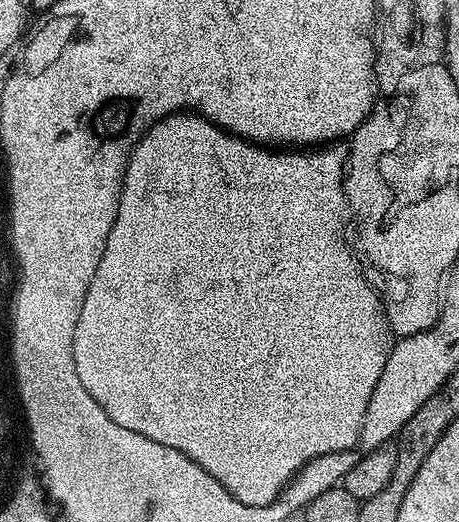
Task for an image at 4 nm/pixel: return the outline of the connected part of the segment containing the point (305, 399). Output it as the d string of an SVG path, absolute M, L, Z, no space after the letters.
M184 110L174 112L164 120L158 120L140 140L135 141L135 147L130 149L127 157L127 168L121 173L121 187L119 189L119 205L117 218L111 221L109 242L105 242L105 254L101 254L101 262L97 266L97 274L93 274L93 282L89 282L89 290L85 294L85 302L81 306L81 314L77 318L77 330L71 332L71 365L77 370L77 378L81 378L81 386L93 394L93 398L102 409L117 422L117 426L125 426L125 430L133 430L135 434L144 435L161 446L179 449L194 464L200 464L206 475L223 487L245 506L265 506L279 499L292 480L298 476L306 464L315 458L338 452L350 452L360 443L363 435L363 423L369 406L369 398L373 398L373 390L377 386L377 378L385 370L385 362L389 362L389 354L393 350L397 339L387 321L387 311L383 309L383 302L378 292L360 268L358 260L353 255L345 240L345 226L348 215L344 214L342 203L337 198L343 188L343 179L349 163L349 148L343 142L331 142L326 146L316 147L314 150L272 150L270 147L257 144L253 140L245 140L242 136L235 136L224 128L214 124L206 116L194 111Z

